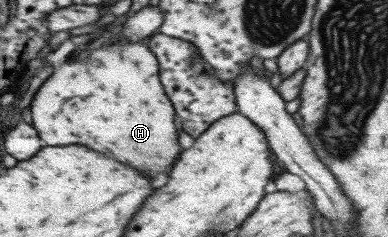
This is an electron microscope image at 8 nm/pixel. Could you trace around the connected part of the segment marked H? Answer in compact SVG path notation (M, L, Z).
M104 31L102 37L74 49L74 55L62 61L54 73L38 87L30 101L34 110L34 129L46 145L80 143L98 153L114 153L120 163L128 163L146 177L164 173L180 153L178 131L174 125L174 111L158 81L155 55L142 43L114 43L118 31Z

